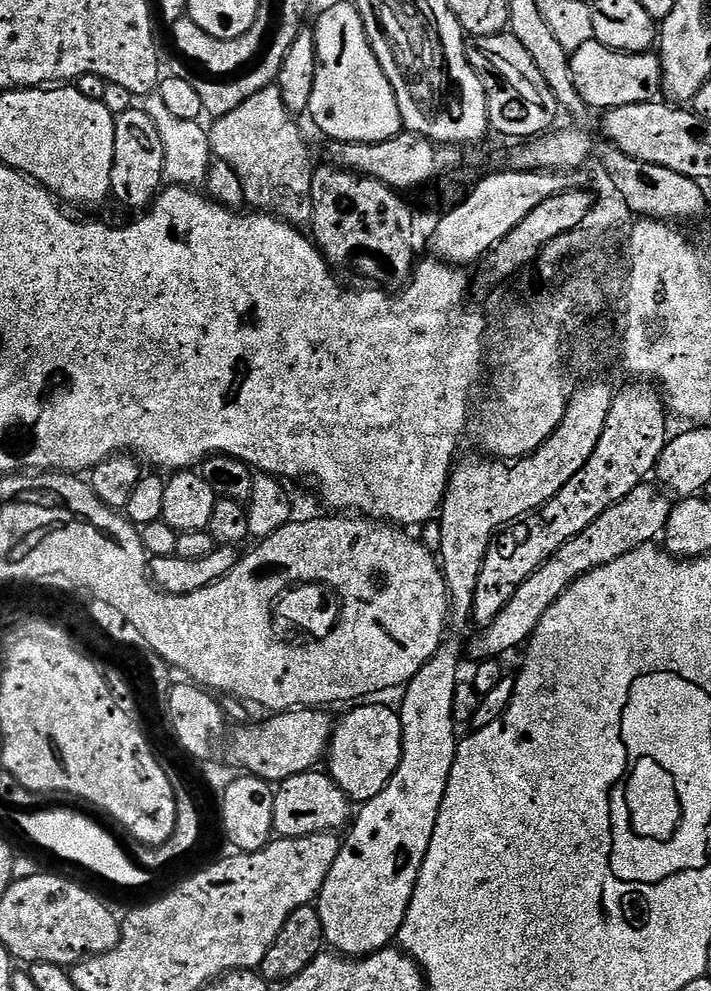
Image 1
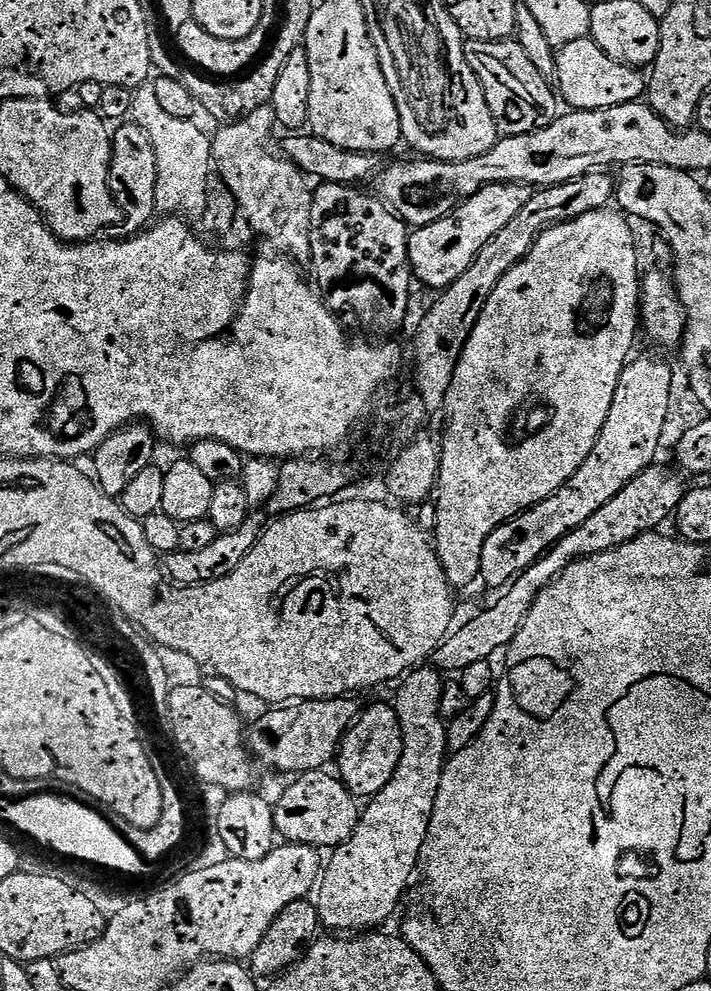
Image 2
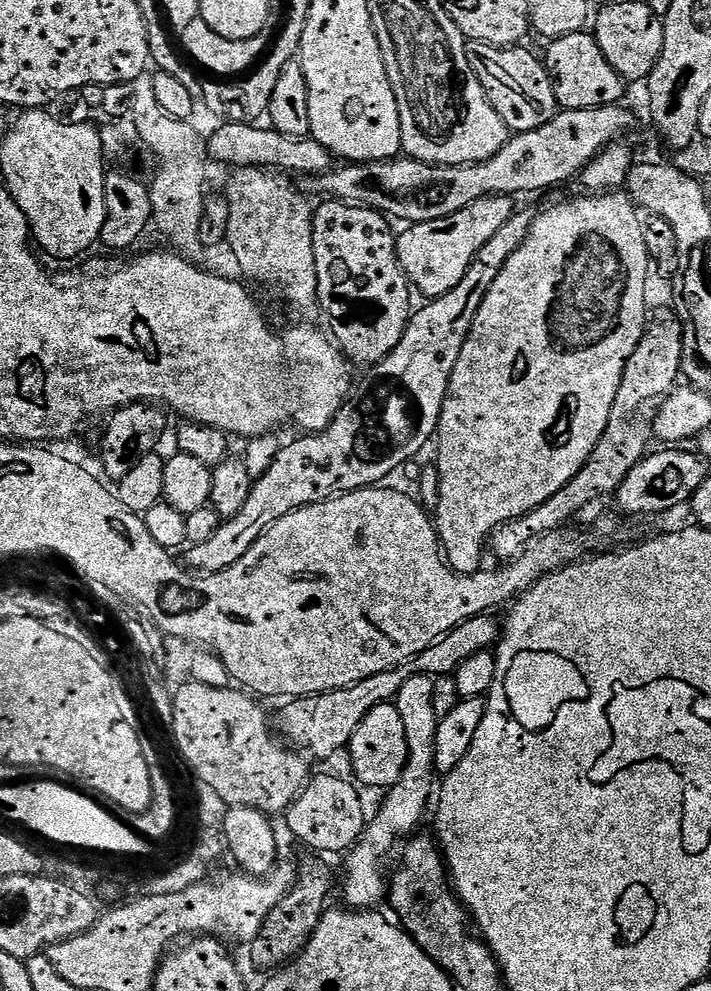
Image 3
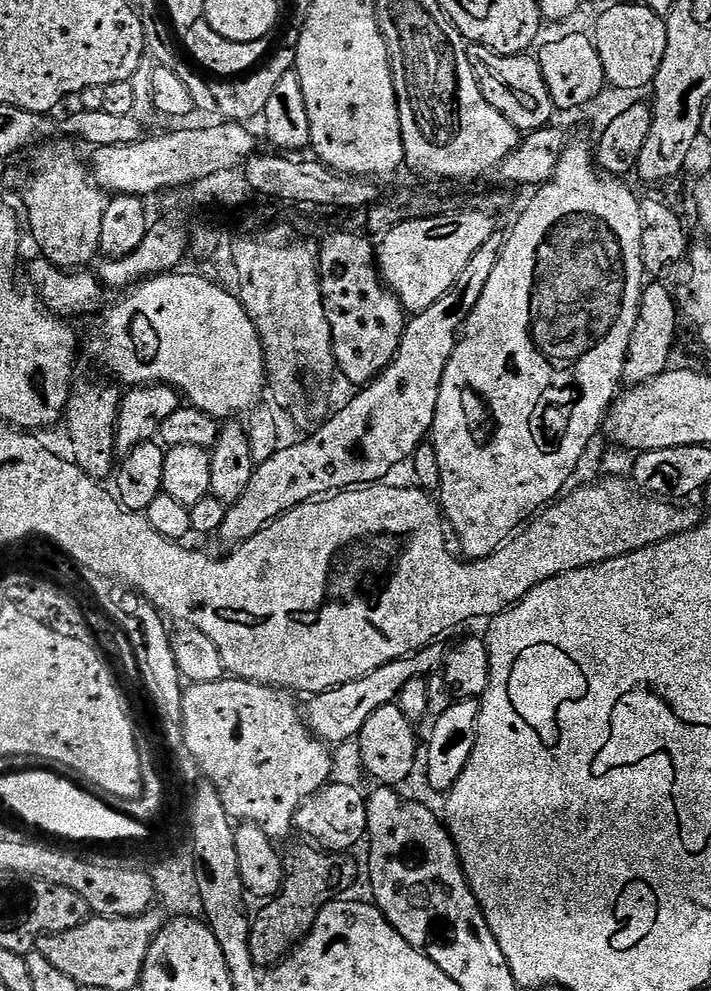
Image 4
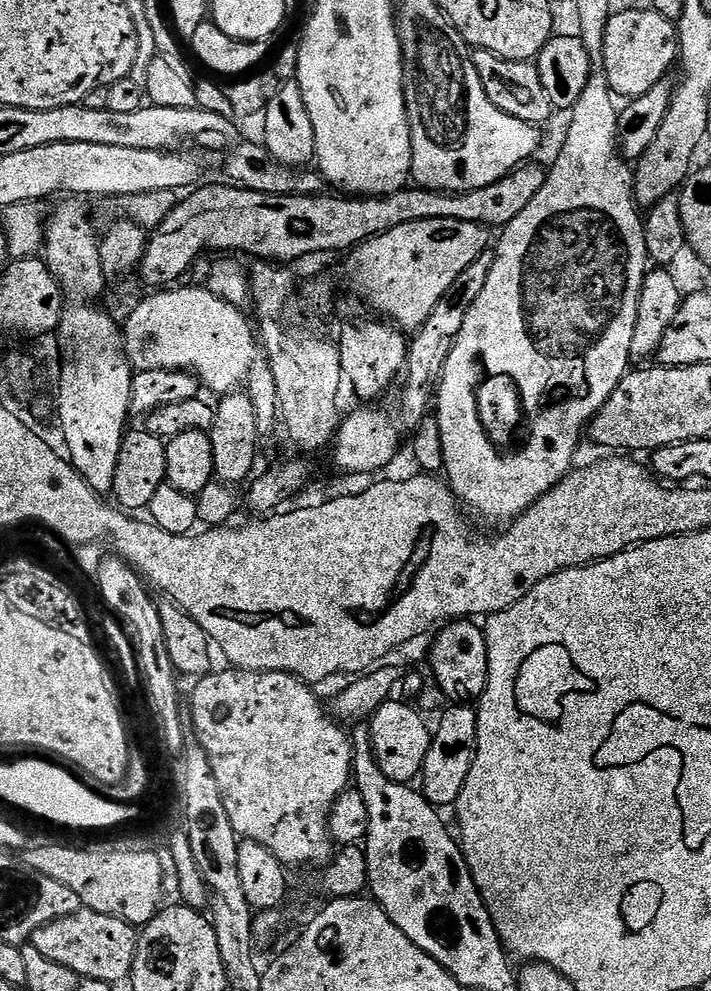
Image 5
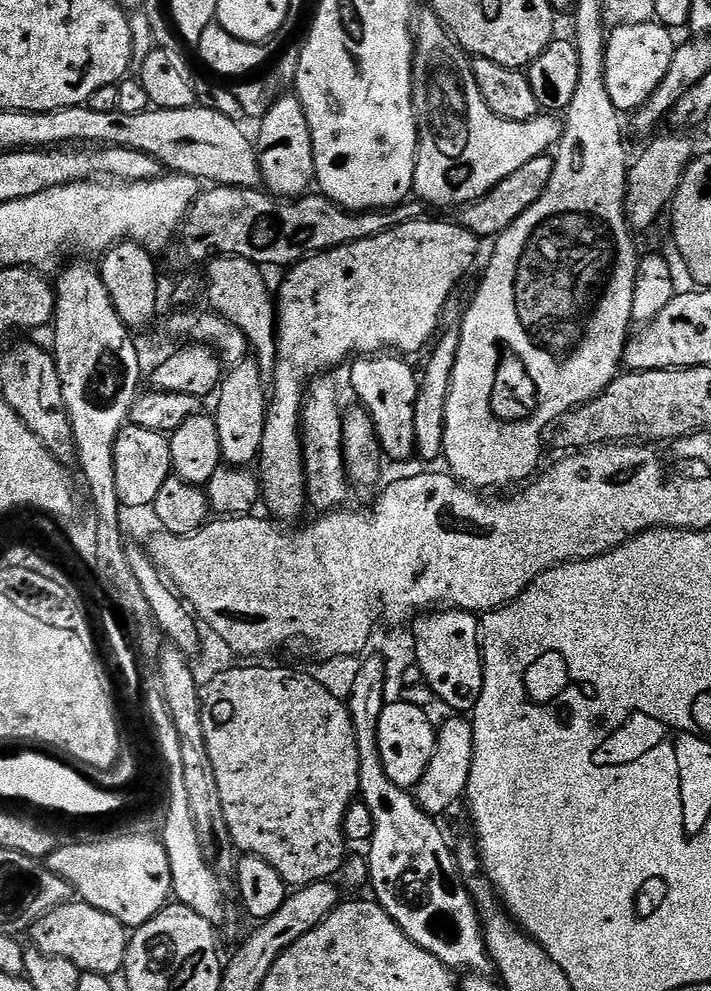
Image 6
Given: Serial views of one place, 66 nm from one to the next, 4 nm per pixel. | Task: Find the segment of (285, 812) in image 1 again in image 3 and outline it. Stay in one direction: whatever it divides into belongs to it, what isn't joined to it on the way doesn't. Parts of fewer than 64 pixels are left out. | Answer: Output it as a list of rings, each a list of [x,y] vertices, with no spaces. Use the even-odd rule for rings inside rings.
[[[313,775],[296,797],[296,801],[288,807],[288,828],[306,847],[313,848],[316,852],[344,854],[355,848],[360,841],[366,827],[364,800],[360,797],[361,789],[349,780],[339,780],[336,776]]]

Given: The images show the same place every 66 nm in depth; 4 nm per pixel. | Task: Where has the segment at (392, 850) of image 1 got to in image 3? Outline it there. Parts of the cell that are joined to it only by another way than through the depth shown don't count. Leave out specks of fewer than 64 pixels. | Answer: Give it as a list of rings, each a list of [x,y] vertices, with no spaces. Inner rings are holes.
[[[412,676],[410,679],[408,679],[406,682],[402,682],[402,690],[398,690],[398,694],[395,698],[395,706],[398,710],[398,714],[402,714],[402,726],[406,726],[406,744],[408,746],[408,762],[406,766],[404,767],[404,773],[402,774],[402,778],[397,782],[393,788],[387,789],[386,795],[388,796],[384,800],[384,805],[381,806],[380,809],[376,812],[376,817],[369,819],[367,821],[366,827],[364,829],[364,834],[361,836],[360,841],[356,843],[355,848],[351,849],[347,853],[346,859],[348,859],[348,873],[344,876],[344,900],[343,903],[347,905],[347,907],[353,909],[353,910],[372,910],[375,909],[377,906],[380,906],[380,903],[383,905],[386,900],[386,893],[389,886],[389,881],[386,879],[386,872],[384,876],[384,868],[382,865],[380,865],[380,859],[383,858],[384,855],[387,854],[388,851],[391,850],[392,847],[395,846],[396,840],[403,841],[405,838],[411,837],[413,833],[417,831],[416,828],[419,826],[420,823],[424,820],[424,811],[428,808],[428,799],[433,799],[434,796],[434,788],[432,792],[432,783],[435,782],[435,780],[438,780],[438,773],[436,770],[436,727],[438,725],[438,719],[435,714],[434,710],[434,692],[435,692],[435,679],[431,676]]]

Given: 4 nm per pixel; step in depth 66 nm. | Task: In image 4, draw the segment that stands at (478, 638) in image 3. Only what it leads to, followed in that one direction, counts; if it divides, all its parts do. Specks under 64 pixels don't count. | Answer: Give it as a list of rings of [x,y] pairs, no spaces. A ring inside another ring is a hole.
[[[440,642],[427,644],[425,648],[420,648],[412,655],[390,662],[366,674],[360,680],[346,682],[337,688],[328,689],[327,692],[313,695],[309,699],[312,701],[308,704],[308,712],[306,708],[306,723],[312,729],[312,735],[329,746],[344,744],[347,740],[355,741],[359,737],[362,726],[366,726],[366,718],[370,718],[374,710],[393,703],[399,697],[402,686],[406,686],[406,682],[423,680],[443,669],[449,649],[443,648],[442,645],[443,643]]]

